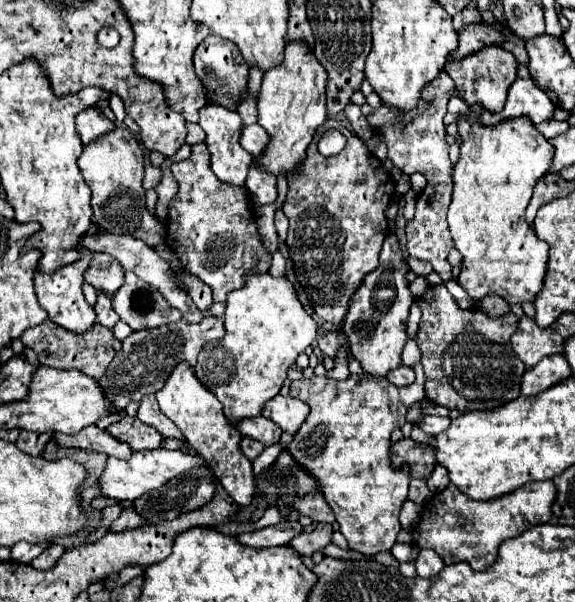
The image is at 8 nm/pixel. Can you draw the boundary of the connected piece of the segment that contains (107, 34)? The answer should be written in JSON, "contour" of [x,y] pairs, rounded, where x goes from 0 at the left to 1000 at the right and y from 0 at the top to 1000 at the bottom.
{"contour":[[[179,45],[169,55],[169,68],[172,68],[176,78],[200,78],[207,71],[207,58],[203,58],[203,51],[197,51],[190,45]]]}

